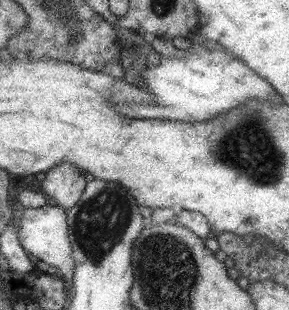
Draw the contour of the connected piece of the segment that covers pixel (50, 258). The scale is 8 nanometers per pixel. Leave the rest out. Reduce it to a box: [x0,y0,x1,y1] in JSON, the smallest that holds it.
[17,206,74,286]

